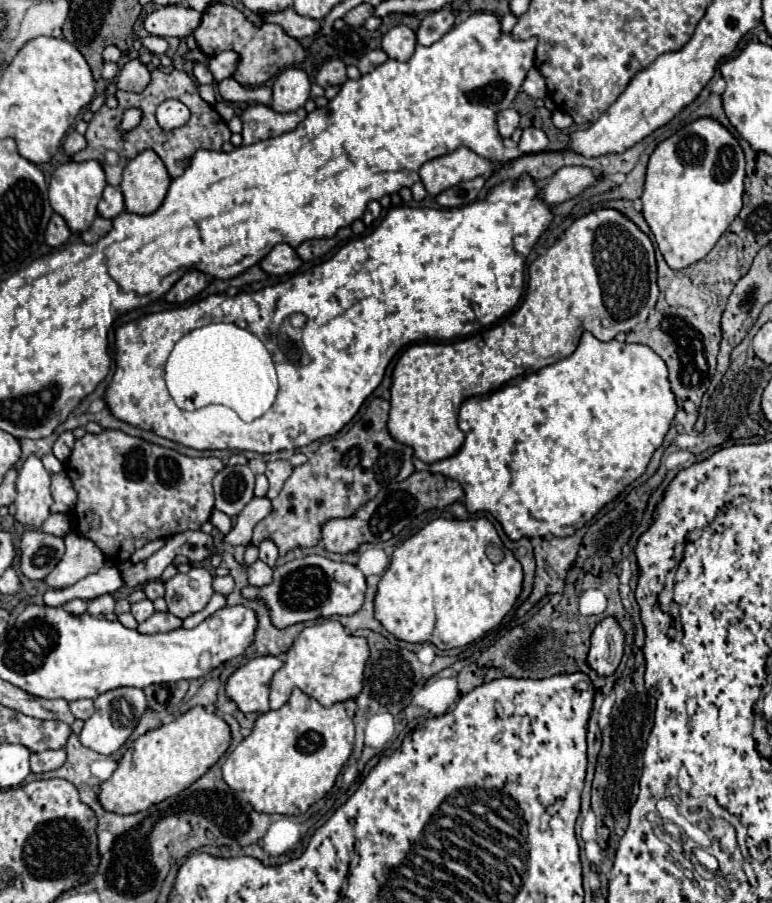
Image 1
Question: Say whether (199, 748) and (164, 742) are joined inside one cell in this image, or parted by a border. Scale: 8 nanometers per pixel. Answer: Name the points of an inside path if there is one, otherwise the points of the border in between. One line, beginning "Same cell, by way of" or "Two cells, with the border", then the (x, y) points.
Same cell, by way of (185, 741)

